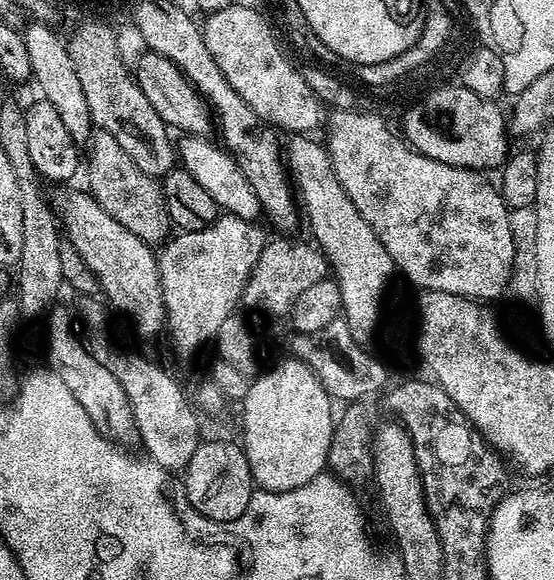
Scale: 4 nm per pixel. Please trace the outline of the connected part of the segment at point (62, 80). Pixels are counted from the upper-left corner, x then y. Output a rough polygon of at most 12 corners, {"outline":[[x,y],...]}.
{"outline":[[53,24],[24,30],[41,100],[56,107],[80,147],[96,126],[72,67]]}

